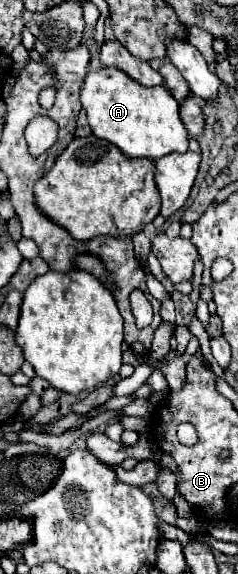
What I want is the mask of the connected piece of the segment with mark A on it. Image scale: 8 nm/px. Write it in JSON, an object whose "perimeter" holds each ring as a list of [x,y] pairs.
{"perimeter":[[[101,66],[85,76],[81,104],[87,110],[93,134],[109,140],[127,156],[159,160],[165,154],[189,150],[189,134],[181,122],[179,102],[165,86],[143,86],[115,66]]]}

